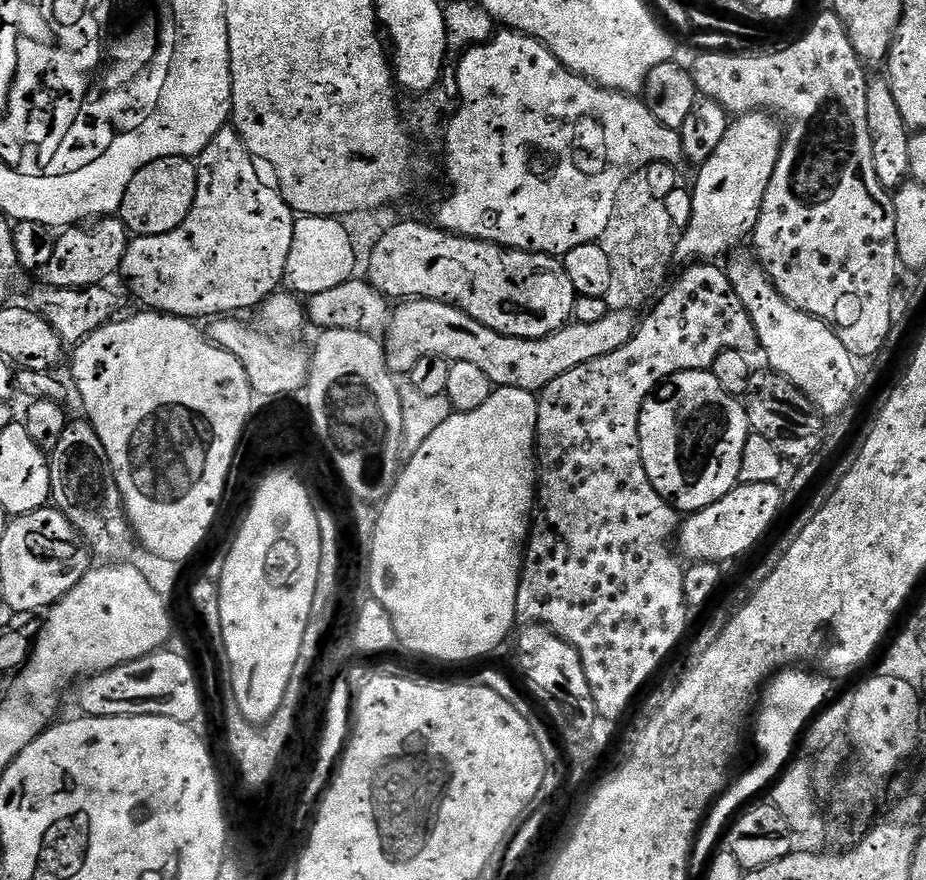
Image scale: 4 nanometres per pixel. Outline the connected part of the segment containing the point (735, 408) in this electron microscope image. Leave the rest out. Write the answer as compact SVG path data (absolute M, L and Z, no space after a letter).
M710 370L703 372L679 372L674 378L676 389L669 400L650 398L640 415L640 453L642 466L658 494L681 514L701 512L706 506L714 506L730 490L740 483L742 450L746 450L746 438L750 434L747 407L718 383Z

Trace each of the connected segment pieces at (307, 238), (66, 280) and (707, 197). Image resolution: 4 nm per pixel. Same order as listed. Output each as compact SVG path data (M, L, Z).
M296 216L294 238L290 242L290 254L286 257L284 271L283 287L287 291L301 298L322 294L326 290L334 290L334 286L342 286L342 282L353 279L357 275L356 271L358 265L354 260L353 244L340 218Z
M100 218L83 226L63 229L56 253L46 269L47 283L61 288L94 288L119 273L126 258L130 233L119 218Z
M750 112L731 121L722 138L722 142L710 156L709 160L699 165L696 182L692 184L693 213L690 222L677 237L674 245L673 261L686 266L690 263L712 262L714 258L724 255L728 250L737 249L743 239L751 235L756 227L760 206L764 201L766 186L778 166L780 147L784 144L785 129L780 128L781 121L775 115L764 112Z

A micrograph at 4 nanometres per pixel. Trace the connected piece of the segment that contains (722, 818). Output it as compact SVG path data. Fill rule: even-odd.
M784 670L772 677L763 693L762 703L759 705L760 716L756 724L756 744L760 750L760 760L737 781L735 779L711 805L693 845L695 863L702 861L705 863L711 857L717 847L715 844L719 836L721 839L731 820L750 802L748 801L750 798L763 789L765 791L793 759L792 747L795 744L797 747L810 721L829 703L828 691L831 690L832 684L828 680L831 679L808 670Z

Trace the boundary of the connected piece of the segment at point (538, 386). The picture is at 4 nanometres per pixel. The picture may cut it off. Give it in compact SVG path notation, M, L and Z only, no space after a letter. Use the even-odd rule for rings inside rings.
M410 300L401 303L393 311L383 333L382 343L388 369L393 374L411 374L418 358L441 356L450 362L470 362L473 366L480 367L493 385L539 394L547 384L554 382L554 378L562 378L562 374L586 362L594 362L594 358L614 354L614 350L626 346L626 342L630 342L638 327L636 315L632 310L609 311L606 318L598 322L569 322L554 334L537 340L527 340L498 334L482 326L482 322L474 322L470 314L449 304L437 300Z

